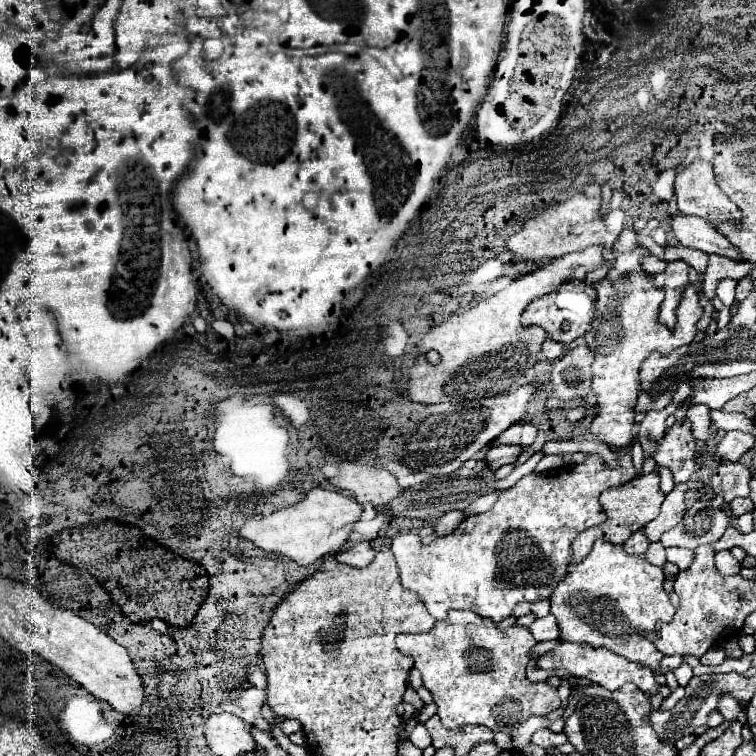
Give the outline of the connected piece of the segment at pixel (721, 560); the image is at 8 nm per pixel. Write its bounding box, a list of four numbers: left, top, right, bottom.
[716,550,742,576]

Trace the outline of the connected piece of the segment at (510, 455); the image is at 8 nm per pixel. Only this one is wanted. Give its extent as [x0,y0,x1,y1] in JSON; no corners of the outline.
[486,444,524,468]

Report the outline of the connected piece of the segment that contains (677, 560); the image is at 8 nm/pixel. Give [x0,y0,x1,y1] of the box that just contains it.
[666,548,694,570]

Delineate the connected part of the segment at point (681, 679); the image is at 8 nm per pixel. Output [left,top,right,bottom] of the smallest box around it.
[673,662,693,687]

